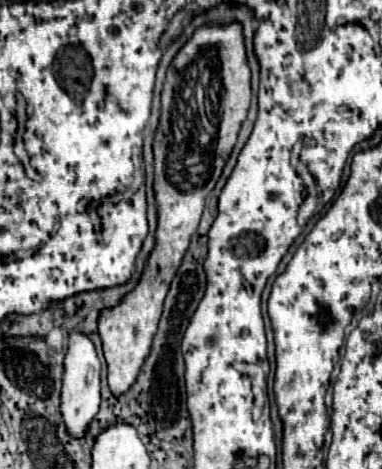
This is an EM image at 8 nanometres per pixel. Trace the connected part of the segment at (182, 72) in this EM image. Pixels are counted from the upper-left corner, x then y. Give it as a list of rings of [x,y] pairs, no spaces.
[[[202,26],[184,44],[166,74],[162,116],[154,136],[154,190],[158,200],[156,248],[138,286],[124,300],[104,310],[98,322],[102,350],[108,364],[108,386],[114,396],[124,394],[148,358],[152,338],[162,316],[162,304],[172,278],[200,224],[206,196],[218,182],[236,144],[238,130],[250,108],[250,68],[242,42],[242,26]]]

